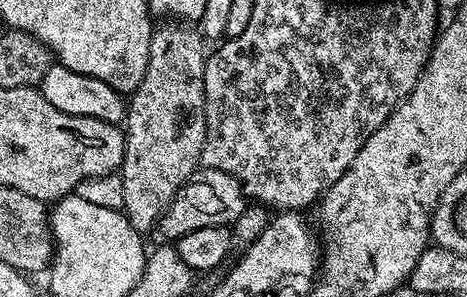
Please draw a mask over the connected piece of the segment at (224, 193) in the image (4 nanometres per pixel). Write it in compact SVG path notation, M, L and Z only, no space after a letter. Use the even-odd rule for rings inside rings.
M203 168L173 196L170 206L158 220L157 230L167 237L164 239L177 240L185 236L185 232L193 232L197 228L230 227L248 205L243 185L236 178L220 170Z

